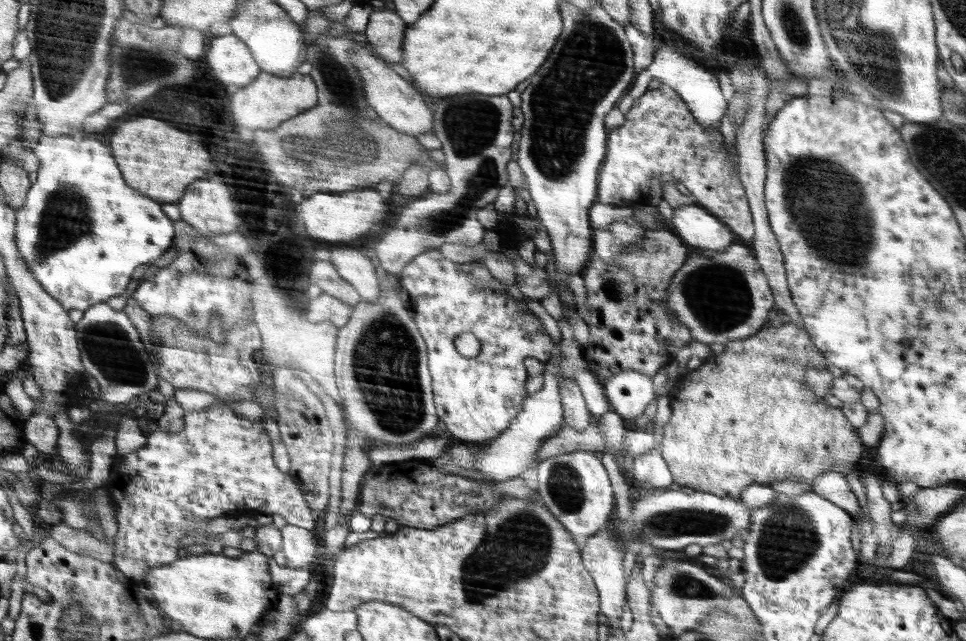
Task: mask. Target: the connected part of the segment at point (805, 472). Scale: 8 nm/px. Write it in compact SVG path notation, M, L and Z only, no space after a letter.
M790 321L784 325L771 323L771 325L756 332L754 336L728 342L725 344L722 354L712 354L703 361L700 368L689 371L671 388L668 394L672 414L670 415L670 419L668 419L668 423L661 430L663 438L662 442L658 445L658 449L672 473L673 482L680 486L689 486L695 491L711 492L716 493L716 496L738 499L743 494L743 491L752 484L766 484L770 486L773 482L786 480L786 477L794 477L798 482L804 481L812 484L814 479L818 478L824 472L832 471L841 473L852 470L852 466L860 460L860 456L864 452L864 444L860 442L861 436L856 434L855 425L850 424L846 420L846 414L842 414L840 407L832 407L824 397L816 396L815 392L804 383L804 376L808 368L824 370L826 369L826 365L824 364L827 364L827 359L819 351L819 348L816 348L810 333Z

